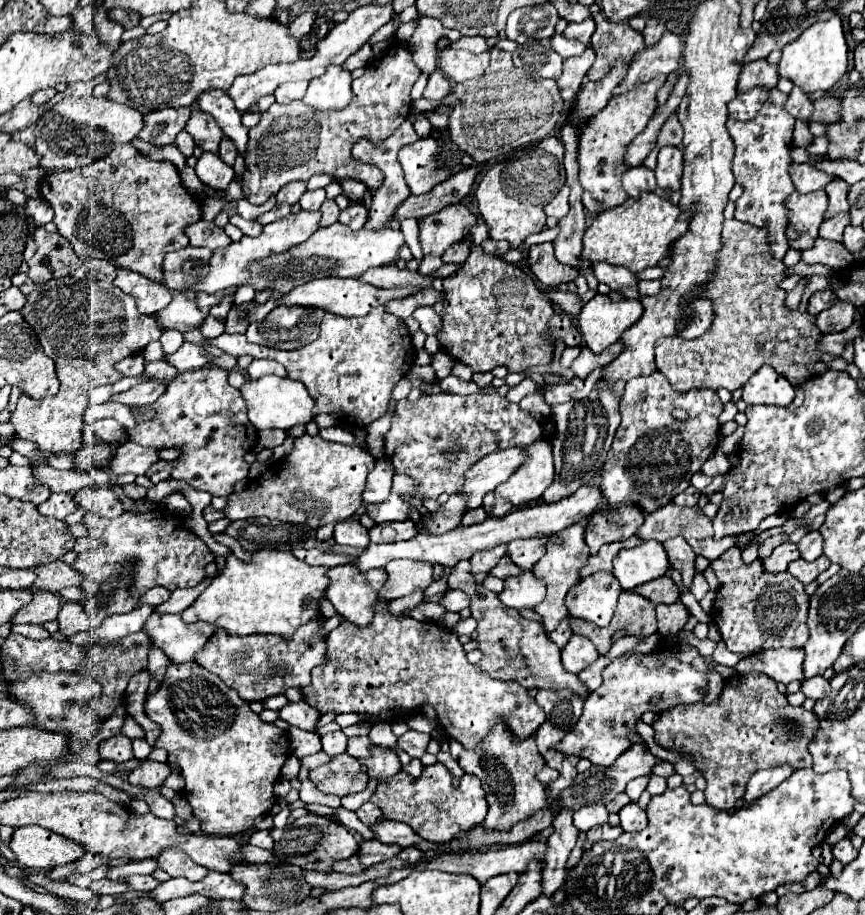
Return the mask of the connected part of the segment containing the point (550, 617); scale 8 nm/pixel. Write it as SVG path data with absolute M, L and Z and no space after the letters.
M577 523L577 525L569 525L569 529L563 529L559 535L555 533L553 539L557 539L557 541L549 541L547 553L537 561L537 565L533 565L535 577L547 585L545 599L535 607L535 611L539 615L543 615L541 623L547 633L553 631L559 625L559 621L567 615L567 609L563 603L565 595L573 585L579 583L579 569L585 565L585 561L589 557L589 547L583 541L583 531L585 531L585 527L581 523Z

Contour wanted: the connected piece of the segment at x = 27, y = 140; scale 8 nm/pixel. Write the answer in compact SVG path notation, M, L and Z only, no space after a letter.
M33 123L29 129L23 129L23 131L13 133L11 137L13 137L13 141L23 141L25 145L29 145L29 147L33 149L33 145L35 145L35 135L33 135L33 129L35 129L35 123Z

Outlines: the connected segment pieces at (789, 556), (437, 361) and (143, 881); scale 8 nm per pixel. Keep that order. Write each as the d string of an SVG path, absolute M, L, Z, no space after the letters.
M785 541L785 543L781 543L779 547L773 549L771 557L763 559L763 565L765 565L765 569L771 571L771 573L779 573L779 571L787 571L787 565L789 565L791 561L799 559L799 557L801 557L801 553L799 553L797 545L791 543L791 541Z
M439 351L439 353L435 353L431 367L433 367L433 371L435 371L437 379L443 379L443 377L447 377L447 375L451 373L453 359L451 359L449 355L443 355L443 351Z
M133 875L133 877L129 877L127 883L131 885L131 889L135 889L139 893L149 893L159 885L159 881L149 877L149 875Z

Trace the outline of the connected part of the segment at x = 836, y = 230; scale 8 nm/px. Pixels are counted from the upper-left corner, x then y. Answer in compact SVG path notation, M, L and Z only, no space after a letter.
M839 213L837 217L831 217L823 221L819 227L819 235L829 241L843 241L843 229L849 225L849 213Z

